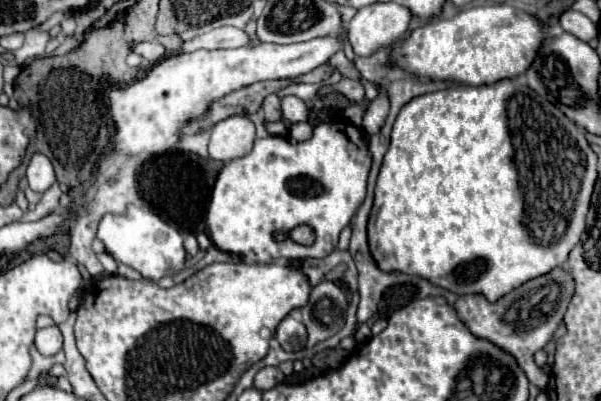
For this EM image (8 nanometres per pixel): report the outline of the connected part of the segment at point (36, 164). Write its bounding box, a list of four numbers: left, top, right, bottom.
[27,152,55,192]

